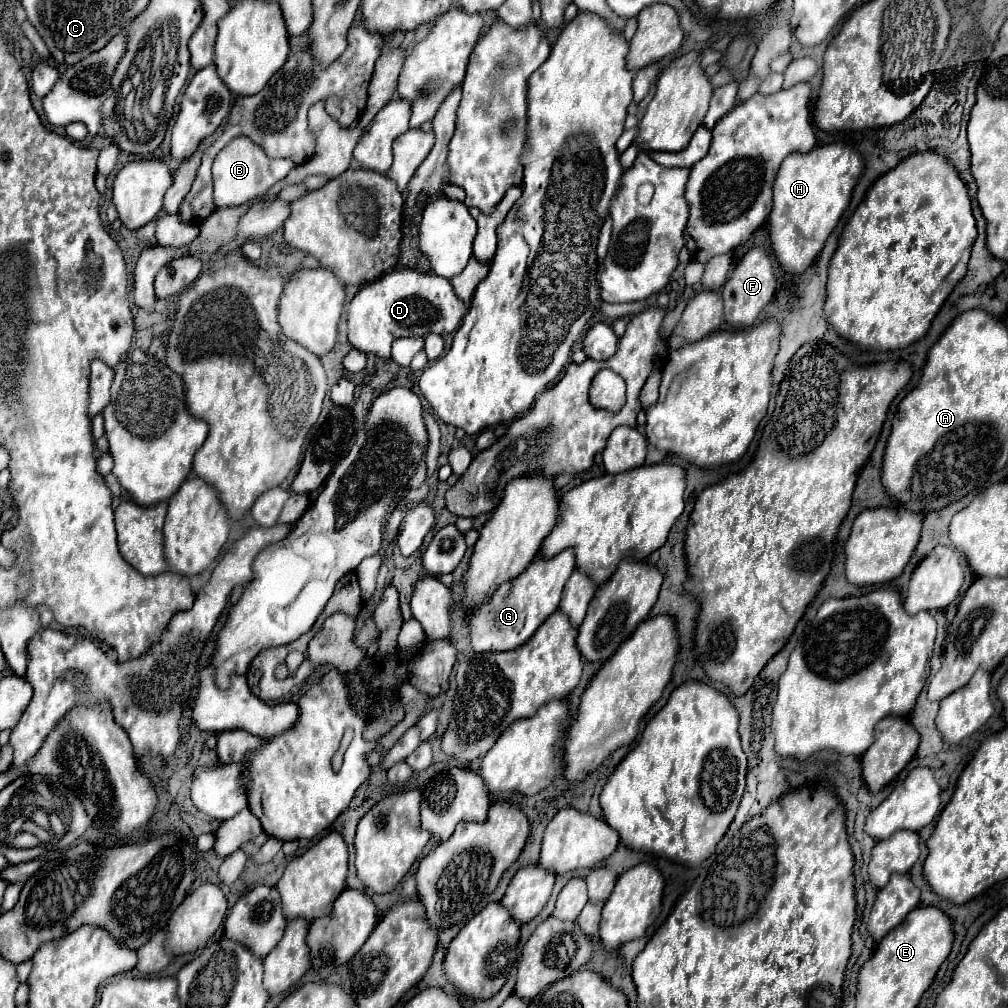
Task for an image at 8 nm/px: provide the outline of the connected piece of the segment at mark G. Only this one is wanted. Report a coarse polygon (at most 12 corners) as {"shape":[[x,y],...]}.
{"shape":[[575,552],[537,556],[471,618],[475,652],[513,650],[559,608]]}

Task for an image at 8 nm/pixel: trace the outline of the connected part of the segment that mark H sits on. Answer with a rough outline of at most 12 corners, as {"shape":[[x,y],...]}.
{"shape":[[841,142],[783,160],[767,222],[803,274],[849,206],[861,154]]}

